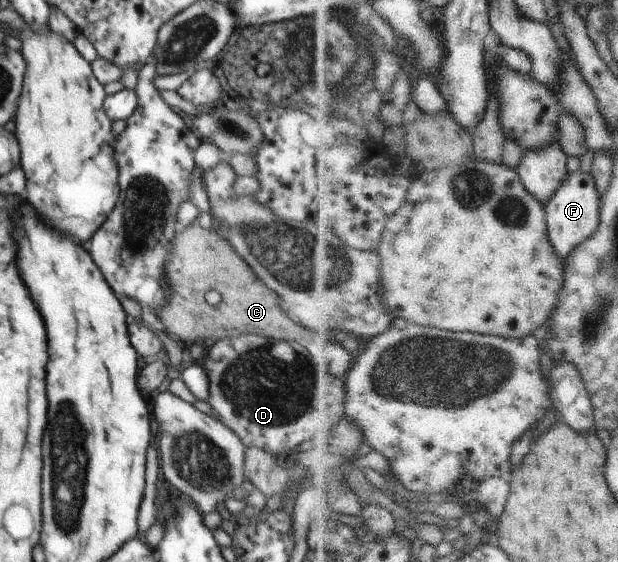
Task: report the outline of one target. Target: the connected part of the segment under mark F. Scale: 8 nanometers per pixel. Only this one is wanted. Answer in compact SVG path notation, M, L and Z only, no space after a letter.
M583 169L569 174L569 179L563 183L559 193L546 205L548 222L550 223L551 243L555 244L561 259L566 259L583 245L590 237L599 231L602 225L602 199L599 195L597 178L592 172Z

